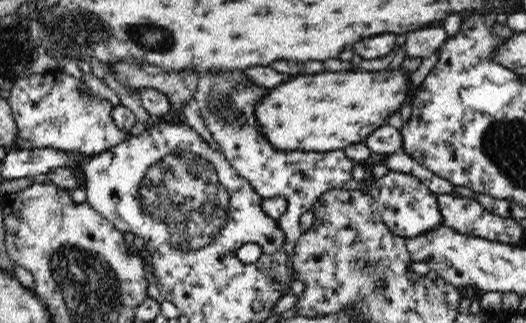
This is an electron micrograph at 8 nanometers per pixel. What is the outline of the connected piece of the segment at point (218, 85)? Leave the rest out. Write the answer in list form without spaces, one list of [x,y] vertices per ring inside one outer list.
[[[208,71],[199,74],[193,99],[198,103],[199,115],[227,162],[242,178],[250,181],[256,193],[263,199],[280,196],[289,200],[286,212],[277,221],[286,235],[284,249],[292,252],[302,234],[300,216],[310,210],[324,192],[341,188],[348,182],[358,163],[350,159],[344,149],[330,152],[276,149],[260,131],[260,121],[254,115],[266,92],[268,89],[250,85],[244,77],[237,78],[230,73],[217,76],[216,71]]]

